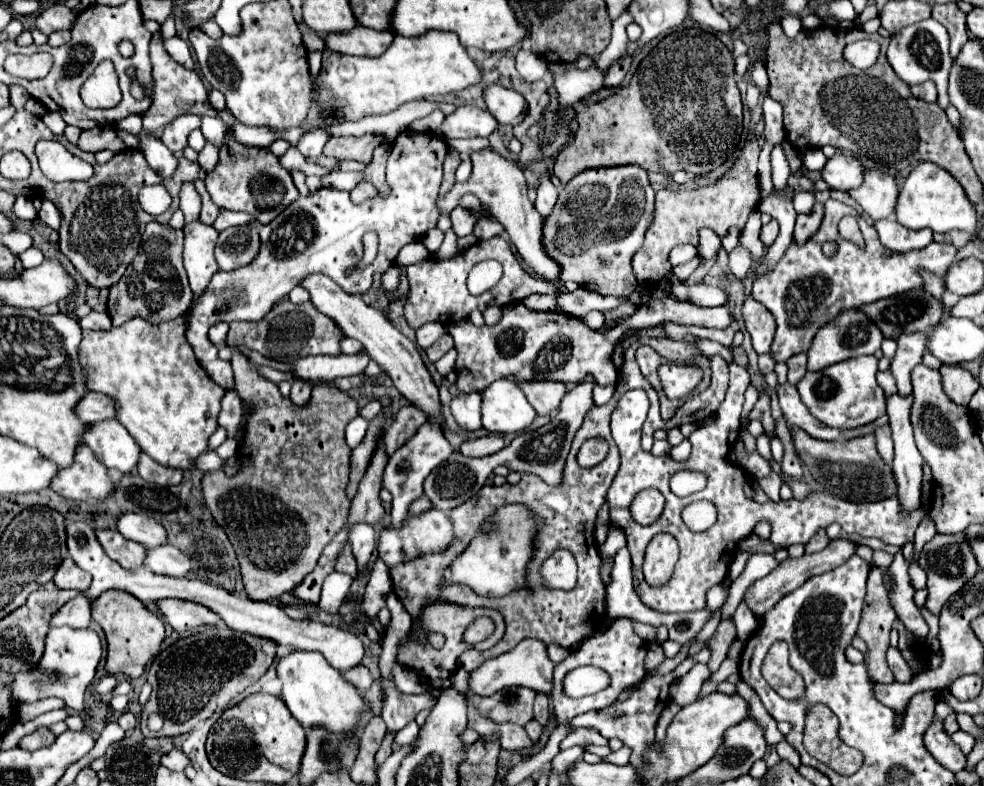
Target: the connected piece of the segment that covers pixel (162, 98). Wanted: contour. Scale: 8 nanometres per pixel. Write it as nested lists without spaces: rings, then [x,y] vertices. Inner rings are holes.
[[[156,32],[152,42],[150,42],[150,58],[152,58],[152,66],[154,66],[154,98],[152,98],[152,106],[142,114],[142,122],[144,122],[144,130],[150,134],[160,132],[164,126],[168,126],[174,118],[182,116],[182,114],[198,114],[198,116],[214,116],[216,110],[210,106],[208,102],[208,92],[198,76],[198,72],[194,70],[186,70],[184,66],[176,64],[168,52],[162,46],[162,38]]]

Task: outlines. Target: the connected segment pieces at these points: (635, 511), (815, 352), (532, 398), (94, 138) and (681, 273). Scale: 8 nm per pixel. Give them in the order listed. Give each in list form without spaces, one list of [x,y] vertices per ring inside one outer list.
[[[642,490],[632,502],[632,518],[638,524],[652,524],[664,510],[664,496],[658,490]]]
[[[860,310],[842,312],[836,320],[832,320],[832,324],[826,324],[816,334],[816,340],[812,342],[812,348],[808,350],[808,370],[820,372],[836,362],[842,362],[842,360],[848,360],[854,356],[874,354],[880,348],[882,338],[884,338],[882,332],[864,316],[864,312],[860,312]]]
[[[536,382],[536,384],[520,384],[522,392],[526,394],[528,402],[534,406],[534,410],[538,412],[538,416],[548,416],[552,414],[564,394],[566,394],[566,386],[564,384],[556,384],[556,382]]]
[[[110,126],[84,130],[84,132],[80,134],[78,148],[80,148],[80,150],[84,150],[84,152],[100,152],[100,150],[122,152],[122,150],[126,150],[124,142],[116,136],[114,128],[110,128]]]
[[[694,258],[692,262],[688,262],[688,264],[682,264],[682,266],[676,266],[672,272],[684,282],[696,268],[698,268],[698,264],[700,264],[700,258]]]

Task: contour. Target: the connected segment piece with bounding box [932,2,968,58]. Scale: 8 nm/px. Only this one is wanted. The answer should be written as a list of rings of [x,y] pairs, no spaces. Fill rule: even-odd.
[[[956,2],[946,4],[934,4],[932,18],[938,20],[950,36],[950,52],[952,58],[960,52],[962,44],[968,42],[968,28],[966,28],[966,14],[956,6]]]

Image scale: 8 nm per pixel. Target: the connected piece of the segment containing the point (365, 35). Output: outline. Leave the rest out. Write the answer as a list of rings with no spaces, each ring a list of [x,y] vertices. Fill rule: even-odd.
[[[366,26],[356,28],[356,32],[346,34],[332,34],[326,38],[326,46],[340,54],[350,56],[382,56],[386,48],[392,44],[394,34],[392,32],[378,32]]]

